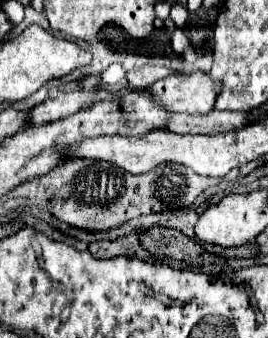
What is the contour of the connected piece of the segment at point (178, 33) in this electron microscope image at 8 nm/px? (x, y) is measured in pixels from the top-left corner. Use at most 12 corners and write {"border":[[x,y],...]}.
{"border":[[182,29],[172,35],[172,47],[182,53],[190,41]]}

